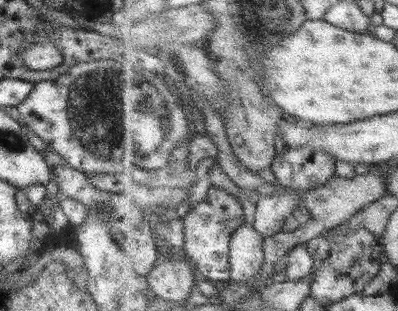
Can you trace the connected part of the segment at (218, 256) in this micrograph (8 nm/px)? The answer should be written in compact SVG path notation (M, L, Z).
M211 185L202 202L194 205L181 219L184 223L186 245L183 247L200 278L227 281L231 277L230 244L232 235L245 223L241 201L222 188Z

